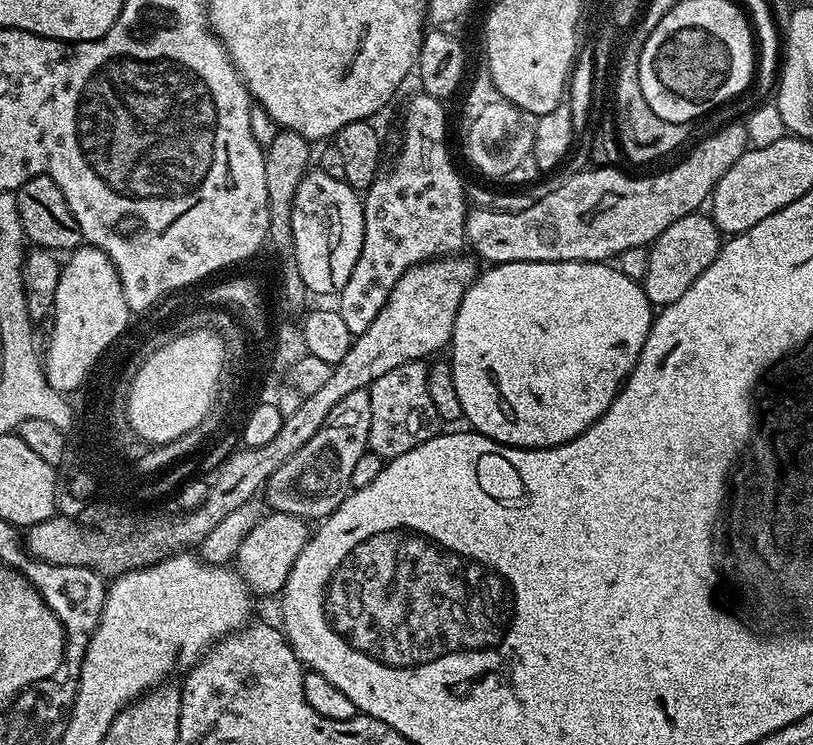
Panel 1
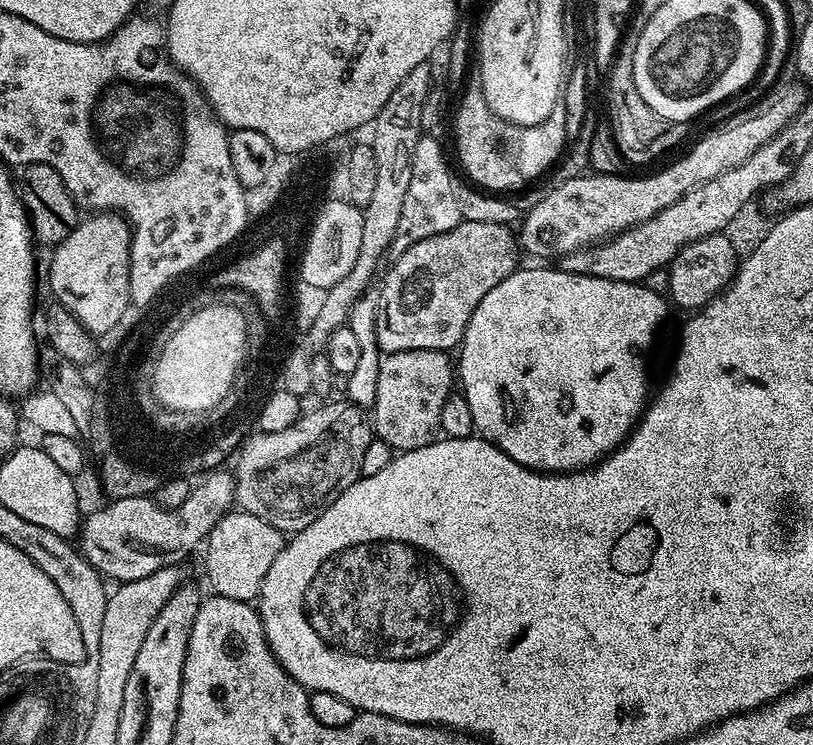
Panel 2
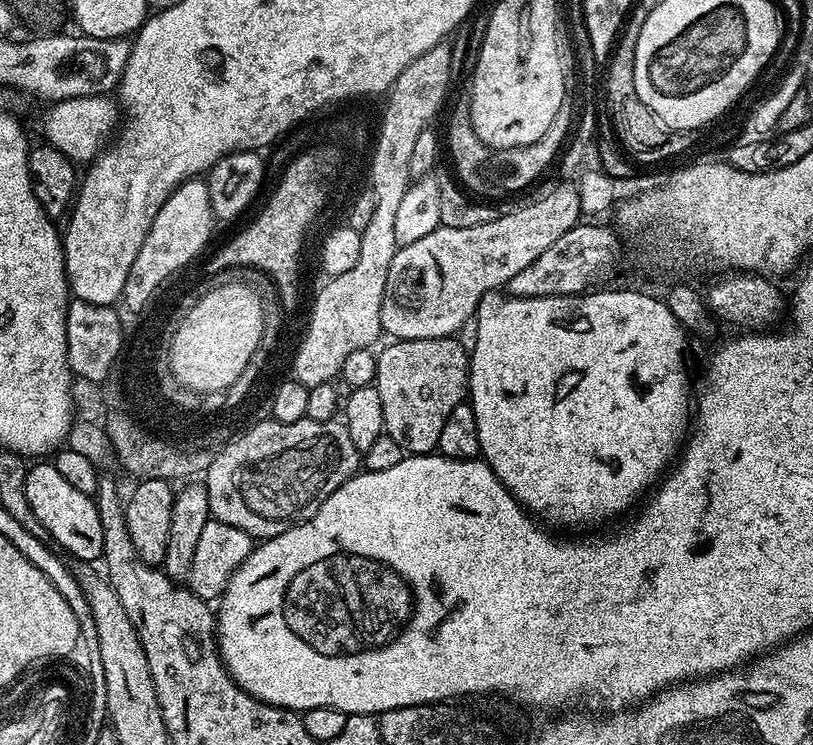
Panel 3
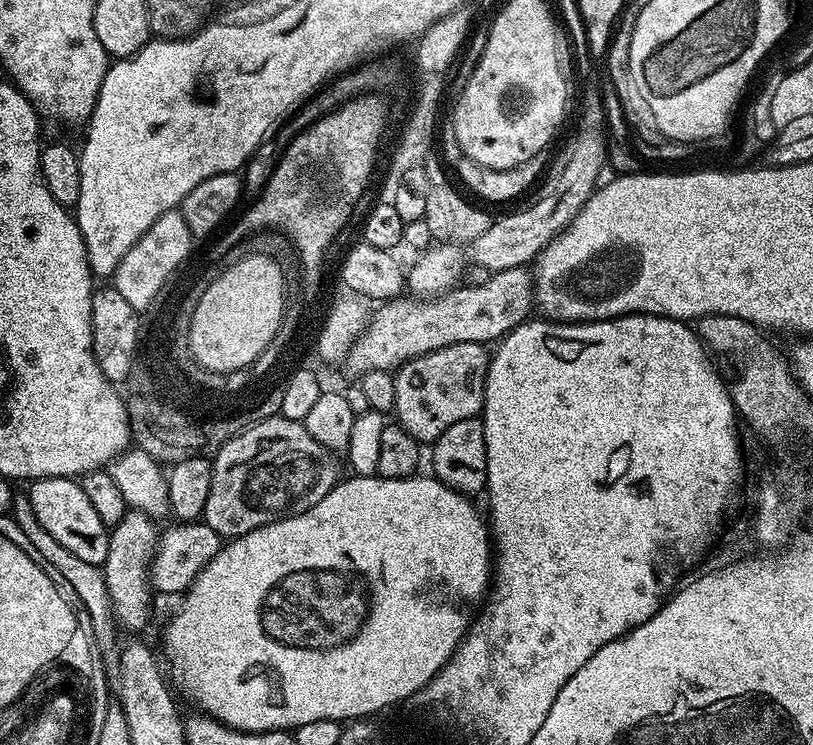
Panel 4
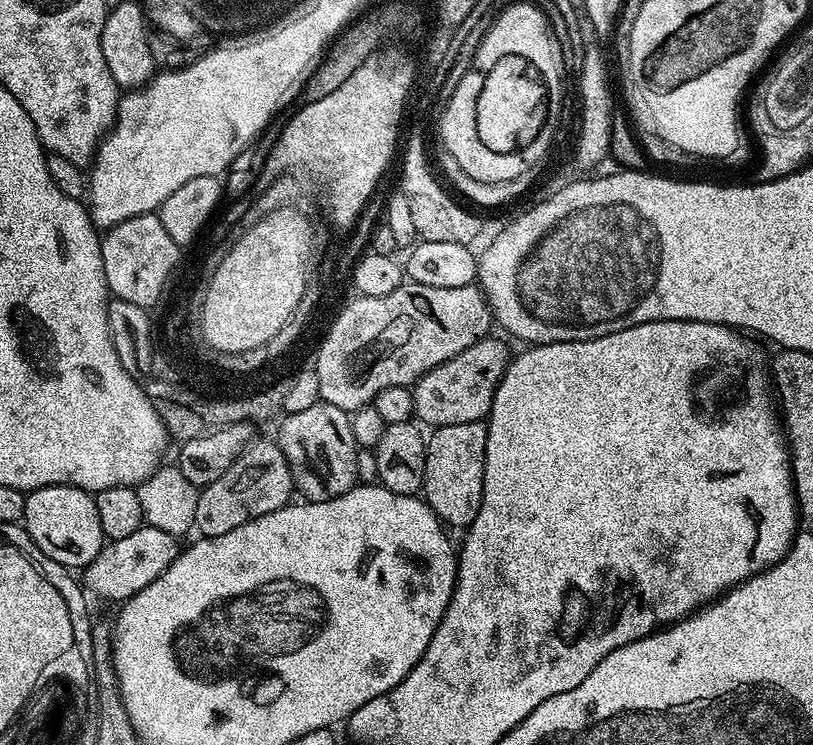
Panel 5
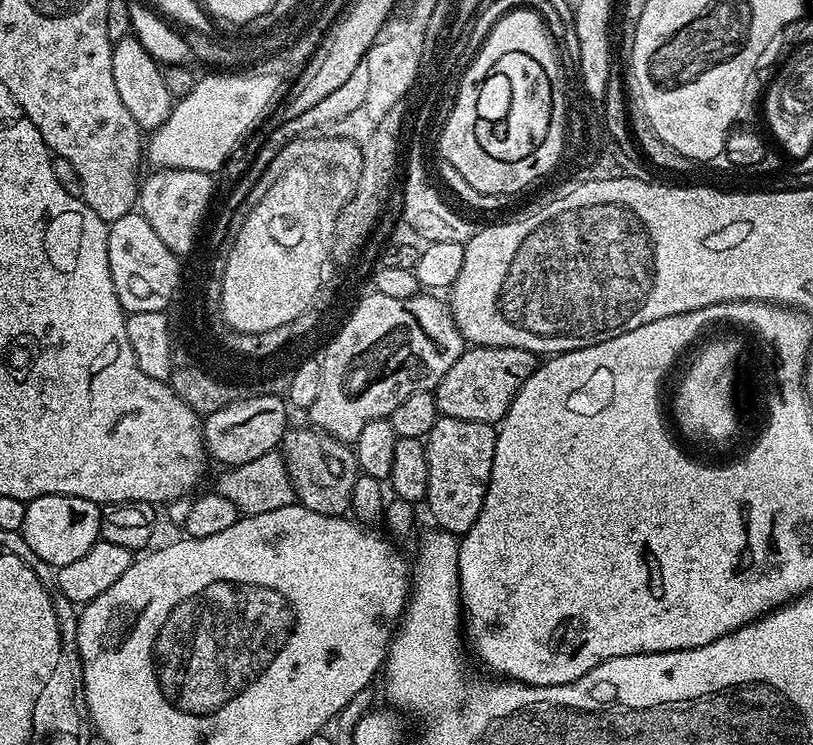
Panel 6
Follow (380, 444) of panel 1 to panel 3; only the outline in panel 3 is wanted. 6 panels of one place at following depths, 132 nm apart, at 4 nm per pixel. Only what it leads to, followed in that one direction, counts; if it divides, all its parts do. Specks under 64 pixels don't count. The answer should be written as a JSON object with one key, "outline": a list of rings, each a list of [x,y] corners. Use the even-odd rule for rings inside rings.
{"outline":[[[450,336],[392,340],[378,352],[374,386],[378,390],[378,398],[382,398],[384,431],[387,439],[405,453],[435,453],[450,410],[465,403],[469,395],[470,352],[458,341]]]}

